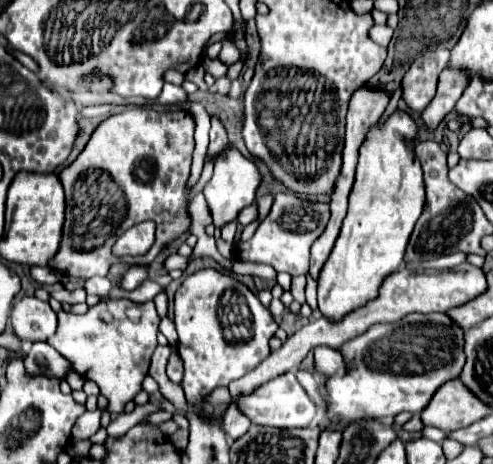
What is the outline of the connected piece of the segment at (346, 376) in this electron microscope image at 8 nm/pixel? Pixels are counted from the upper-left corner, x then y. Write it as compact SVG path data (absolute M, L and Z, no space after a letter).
M409 314L393 324L377 324L365 334L345 342L339 352L347 362L347 370L329 376L323 386L323 394L327 402L327 414L349 424L365 418L379 420L385 416L397 416L399 412L421 412L435 390L443 382L457 378L461 366L465 364L463 330L453 326L447 314Z

